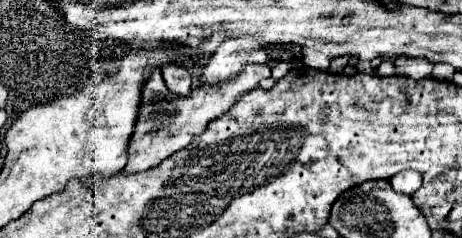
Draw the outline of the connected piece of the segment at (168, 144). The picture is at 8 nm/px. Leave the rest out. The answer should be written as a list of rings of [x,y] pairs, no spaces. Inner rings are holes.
[[[264,62],[264,64],[244,64],[234,80],[228,80],[222,86],[194,88],[190,92],[190,96],[186,96],[186,98],[172,96],[166,90],[162,74],[158,70],[154,70],[148,84],[144,86],[144,100],[142,100],[142,106],[140,106],[140,120],[136,122],[136,132],[134,132],[132,144],[130,144],[130,162],[122,172],[124,174],[134,174],[134,172],[140,172],[140,170],[154,168],[156,164],[160,164],[162,160],[166,160],[174,152],[186,148],[192,142],[194,136],[204,132],[208,122],[222,116],[244,92],[254,90],[260,80],[270,78],[270,70],[272,68],[268,66],[268,62]]]

